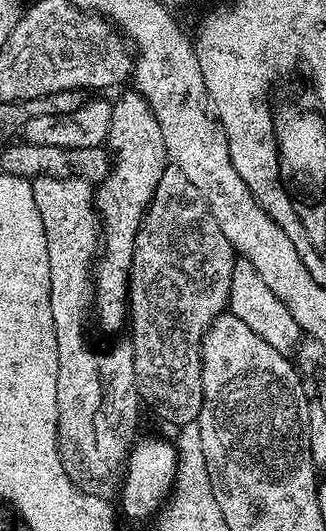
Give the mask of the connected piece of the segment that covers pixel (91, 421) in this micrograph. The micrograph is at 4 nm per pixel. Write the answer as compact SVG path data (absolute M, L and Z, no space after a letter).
M39 176L32 181L32 199L36 199L36 211L40 211L40 223L44 223L44 239L48 243L48 275L50 276L50 302L52 325L58 344L56 367L56 407L58 408L58 450L60 463L68 471L68 479L77 489L97 497L106 497L119 488L126 472L126 460L130 457L138 429L138 388L134 366L134 346L123 339L111 349L93 349L86 338L86 313L92 309L94 282L92 270L100 253L100 222L94 205L95 186L84 178L54 178Z

